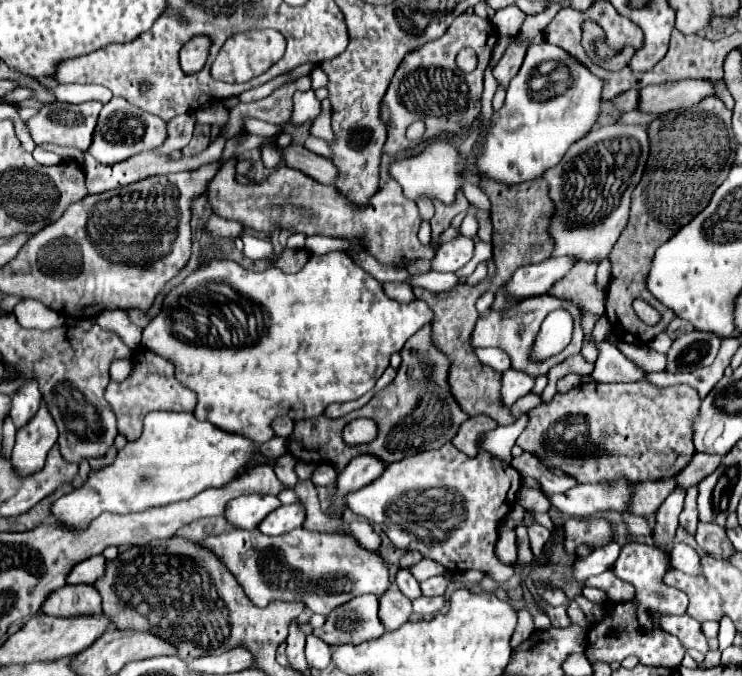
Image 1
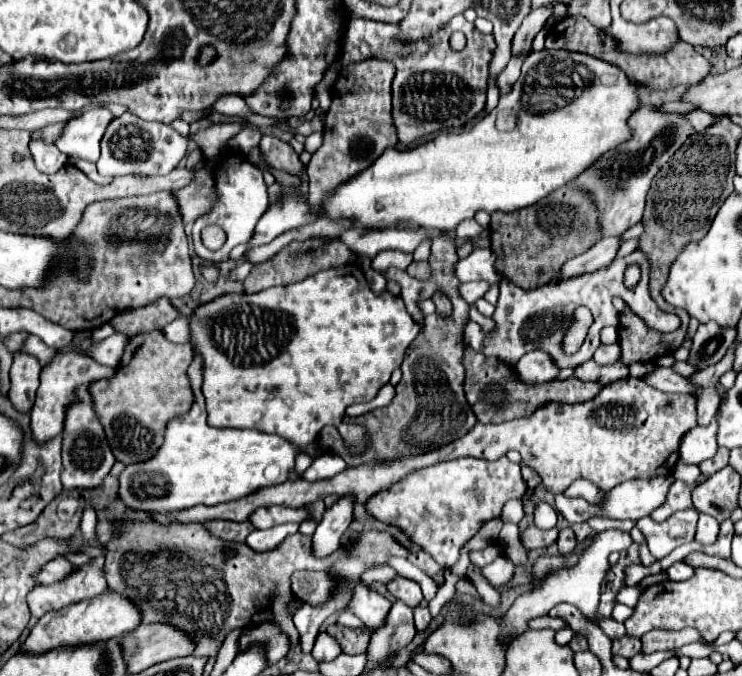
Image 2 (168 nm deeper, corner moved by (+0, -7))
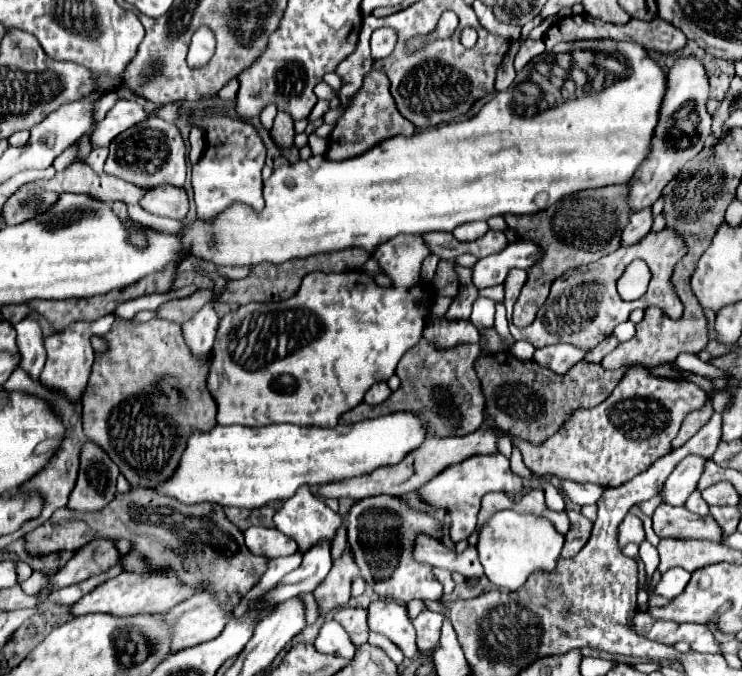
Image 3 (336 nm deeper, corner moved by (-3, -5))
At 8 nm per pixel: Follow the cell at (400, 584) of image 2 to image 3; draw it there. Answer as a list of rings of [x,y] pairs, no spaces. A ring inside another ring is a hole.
[[[378,495],[358,501],[346,519],[348,523],[348,543],[354,547],[354,557],[366,583],[380,595],[394,599],[398,603],[408,603],[412,599],[440,599],[442,585],[432,575],[430,565],[420,565],[412,559],[412,545],[416,531],[424,531],[434,539],[440,539],[440,529],[430,515],[418,513],[396,497]]]

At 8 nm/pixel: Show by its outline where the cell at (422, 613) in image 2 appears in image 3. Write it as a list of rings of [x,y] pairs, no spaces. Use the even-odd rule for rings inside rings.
[[[422,611],[412,623],[414,629],[418,633],[418,649],[426,651],[426,649],[434,649],[438,647],[438,639],[440,639],[440,627],[442,627],[442,615],[434,613],[434,611]]]

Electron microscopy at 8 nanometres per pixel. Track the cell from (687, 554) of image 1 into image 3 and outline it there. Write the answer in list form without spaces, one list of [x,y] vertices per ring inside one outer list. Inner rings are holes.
[[[674,567],[662,575],[658,585],[654,587],[654,595],[674,599],[676,595],[680,595],[684,591],[688,581],[690,581],[690,573],[686,573],[682,567]]]

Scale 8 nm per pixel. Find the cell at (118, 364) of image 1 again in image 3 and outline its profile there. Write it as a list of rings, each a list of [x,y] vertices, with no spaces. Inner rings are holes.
[[[102,317],[94,323],[74,323],[74,327],[68,327],[62,333],[54,333],[48,339],[44,339],[46,347],[46,365],[40,375],[40,383],[56,393],[64,393],[70,403],[82,403],[84,389],[90,377],[90,369],[94,363],[94,351],[90,347],[90,337],[94,333],[108,333],[114,323],[114,317]]]

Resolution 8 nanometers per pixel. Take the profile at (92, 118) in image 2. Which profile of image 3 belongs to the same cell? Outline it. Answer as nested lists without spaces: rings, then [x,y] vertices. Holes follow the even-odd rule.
[[[120,99],[102,121],[94,123],[90,129],[90,143],[92,147],[108,147],[110,141],[126,131],[126,127],[132,127],[134,123],[140,123],[146,119],[146,111],[136,101]]]

